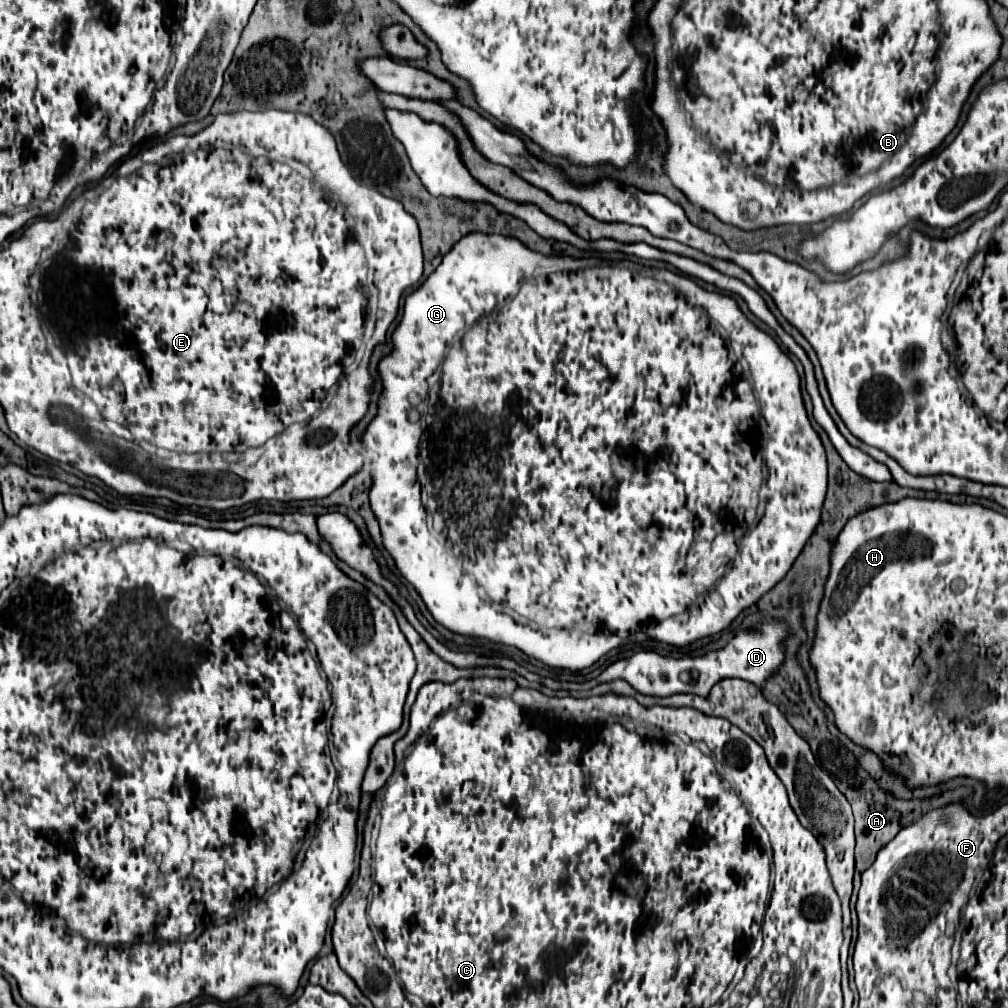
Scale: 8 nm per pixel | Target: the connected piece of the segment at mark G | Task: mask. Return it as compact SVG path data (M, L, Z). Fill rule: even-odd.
M473 231L473 233L469 233L469 235L465 235L465 237L461 237L461 239L459 239L459 241L457 241L457 243L455 243L455 245L453 245L453 249L451 249L451 251L449 251L449 253L447 253L447 255L445 255L445 257L443 257L443 261L441 261L441 263L439 263L439 267L437 267L437 269L435 269L435 271L433 271L433 273L431 273L431 275L429 275L429 277L427 277L427 279L425 279L425 281L423 281L423 285L421 285L421 287L417 287L417 289L415 289L415 291L413 291L413 293L411 293L411 295L407 295L407 297L405 297L405 307L403 307L403 317L401 317L401 321L399 321L399 325L397 325L397 329L395 329L395 331L393 331L393 349L391 349L391 351L389 351L389 353L385 353L385 357L383 357L383 359L381 359L381 363L379 363L379 365L377 365L377 373L379 373L379 377L381 377L381 383L383 383L383 389L381 389L381 395L379 395L379 401L377 401L377 415L375 415L375 417L373 417L373 421L371 421L371 423L369 423L369 425L367 425L367 429L365 429L365 431L363 431L363 435L361 435L361 443L363 443L363 445L365 445L365 449L367 449L367 451L369 451L369 455L371 455L371 463L373 463L373 477L371 477L371 479L373 479L373 483L371 483L371 489L369 489L369 503L371 503L371 509L373 509L373 513L375 513L375 517L377 517L377 521L379 521L379 523L381 523L381 537L383 537L383 545L385 545L385 549L387 549L387 551L389 551L389 555L391 555L391 557L393 557L393 561L395 561L395 567L397 567L397 569L399 569L399 573L401 573L401 575L403 575L403 577L405 577L405 579L407 579L407 581L409 581L409 583L411 583L411 585L413 585L413 587L415 587L415 591L417 591L417 593L419 593L419 595L421 595L421 599L423 599L423 603L425 603L425 605L427 605L427 609L429 609L429 613L431 613L431 615L433 615L433 619L435 619L435 621L437 621L437 623L439 623L439 625L443 625L443 627L445 627L445 629L449 629L449 631L453 631L453 633L459 633L459 635L463 635L463 637L475 637L475 639L477 639L477 637L479 637L479 639L489 639L489 641L491 641L491 643L499 643L499 645L509 645L509 647L517 647L517 649L521 649L521 651L523 651L523 653L525 653L525 655L529 655L529 657L533 657L533 659L537 659L537 661L541 661L541 663L545 663L545 665L549 665L549 667L557 667L557 669L571 669L571 671L577 671L577 669L587 669L587 667L591 667L591 665L593 665L593 663L595 663L595 661L599 661L599 659L601 659L601 657L603 657L603 655L605 655L605 653L609 653L609 651L611 651L611 649L615 649L615 647L617 647L617 637L619 637L619 639L627 639L627 637L631 637L631 635L633 635L633 633L635 633L635 631L641 631L641 641L645 641L645 639L656 639L656 640L657 640L657 641L661 641L661 643L667 643L667 645L675 645L675 647L685 647L685 645L689 645L689 643L693 643L693 641L697 641L697 639L703 639L703 637L709 637L709 635L715 635L715 633L719 633L719 631L723 631L723 629L727 629L727 627L729 627L729 625L731 625L731 623L733 623L733 621L735 621L735 617L737 617L737 615L739 615L739 613L741 613L741 611L743 611L743 609L747 609L747 607L751 607L751 605L753 605L753 603L757 603L757 601L759 601L759 599L761 599L761 597L763 597L763 595L765 595L765 593L769 593L769 591L771 591L771 589L773 589L773 587L775 587L775 585L777 585L777 583L779 583L779 581L781 581L781 579L783 579L783 577L785 577L785 575L787 575L787 571L789 571L789 569L791 569L791 565L793 565L793 563L795 563L795 559L797 559L797 557L799 557L799 553L801 553L801 549L803 549L803 547L805 547L805 543L807 543L807 539L809 539L809 537L811 537L811 533L813 533L813 531L815 531L815 527L817 527L817 525L819 525L819 521L821 521L821 507L823 507L823 501L825 501L825 493L827 493L827 455L825 455L825 447L823 447L823 443L821 443L821 439L819 439L819 435L817 435L817 433L815 433L815 429L813 429L813 427L811 427L811 423L809 423L809 417L807 417L807 411L805 411L805 403L803 403L803 395L801 395L801 379L799 379L799 373L797 373L797 369L795 369L795 363L793 363L793 361L791 361L791 359L789 359L789 357L787 357L787 355L785 355L785 353L783 353L783 351L781 351L781 347L779 347L779 345L777 345L777 341L775 341L775 339L773 339L773 337L771 337L771 335L767 335L767 333L765 333L765 331L761 331L761 329L759 329L759 327L757 327L757 325L755 325L755 323L753 323L753 321L749 321L749 319L747 319L747 315L745 315L745 313L743 313L743 311L741 311L741 309L739 309L739 305L737 305L737 301L735 301L735 299L733 299L733 297L731 297L731 295L723 295L723 293L713 293L713 291L711 291L711 293L709 293L709 291L705 291L705 289L701 289L701 287L699 287L699 285L697 285L697 283L696 283L696 282L695 282L695 281L694 281L694 280L693 280L693 279L692 279L692 280L691 280L691 279L690 279L690 278L689 278L689 277L688 277L688 276L685 276L685 275L684 275L684 276L683 276L683 275L680 275L680 274L675 274L675 273L673 273L673 272L670 272L670 271L668 271L668 270L665 270L665 269L657 269L657 270L656 270L656 271L661 271L661 274L660 274L660 278L661 278L661 279L663 279L663 281L657 281L657 279L653 279L653 277L647 277L647 275L641 275L641 273L631 273L631 271L629 271L629 269L619 269L619 267L609 267L609 265L607 265L607 267L590 267L590 258L594 258L594 259L593 259L593 260L595 260L595 257L588 257L588 258L582 258L582 259L575 259L575 258L571 258L571 257L569 257L569 256L562 256L562 255L554 255L554 254L551 254L551 255L543 255L543 253L537 253L537 251L531 251L531 249L529 249L529 247L527 247L527 245L523 245L523 243L521 243L521 241L519 241L519 239L517 239L517 237L507 237L507 235L497 235L497 233L479 233L479 231ZM731 343L741 343L741 345L743 345L743 357L745 357L745 361L747 361L747 367L749 367L749 373L745 373L745 369L743 369L743 365L741 365L741 363L739 363L739 359L737 359L737 357L735 357L735 351L733 351L733 347L731 347ZM442 362L443 362L443 387L453 387L453 367L465 367L465 393L469 393L469 397L473 397L473 401L469 401L469 413L457 413L457 409L453 409L453 397L443 397L443 405L449 405L449 409L443 409L443 423L442 423L442 420L441 420L441 418L440 418L440 416L439 416L439 415L438 415L438 414L437 414L437 413L435 413L435 412L434 412L434 411L431 411L431 412L429 412L429 413L428 413L428 414L427 414L427 415L426 415L426 417L425 417L425 419L426 419L426 422L427 422L427 424L428 424L428 425L429 425L429 431L431 431L431 427L432 427L432 428L433 428L433 431L431 431L431 433L425 433L425 443L421 443L421 449L419 449L419 437L421 437L421 427L419 427L419 425L417 425L417 423L415 423L415 421L411 421L411 419L409 419L409 415L411 415L411 413L413 413L413 411L417 411L417 407L419 407L419 403L421 403L421 401L423 401L423 399L425 399L425 395L427 395L427 377L429 377L429 375L431 375L431 373L433 373L433 371L436 371L436 369L437 369L437 368L438 368L438 367L439 367L439 366L440 366L440 365L441 365L441 364L442 364ZM418 454L419 454L419 461L421 461L421 463L423 463L423 467L425 467L425 475L429 475L429 477L437 477L437 493L441 493L441 505L439 505L439 507L441 507L441 509L439 509L439 513L435 513L435 515L433 515L433 521L429 521L429 517L431 517L431 515L429 515L429 513L427 513L427 512L426 512L426 510L425 510L425 508L424 508L424 507L423 507L423 506L422 506L422 502L421 502L421 485L420 485L420 483L419 483L419 481L418 481L418 479L417 479L417 467L418 467L418 464L419 464L419 462L418 462ZM763 463L765 463L765 466L766 466L766 467L769 467L769 487L768 487L768 483L767 483L767 476L768 476L768 475L766 475L766 476L764 476L764 479L763 479ZM764 485L765 485L765 487L768 487L768 489L769 489L769 491L771 491L771 499L769 499L769 501L767 501L767 509L765 509L765 517L761 517L761 519L759 519L759 521L757 521L757 519L755 519L755 517L757 517L757 505L759 505L759 489L761 489L761 487L762 487L762 486L764 486ZM657 623L661 623L661 627L657 627L657 629L655 629L655 631L653 631L653 633L649 633L649 629L647 629L647 627L651 627L651 625L657 625ZM572 629L577 629L577 631L581 631L581 633L584 633L584 634L583 634L583 635L580 635L580 636L577 636L577 637L574 637L574 632L573 632L573 633L572 633Z

